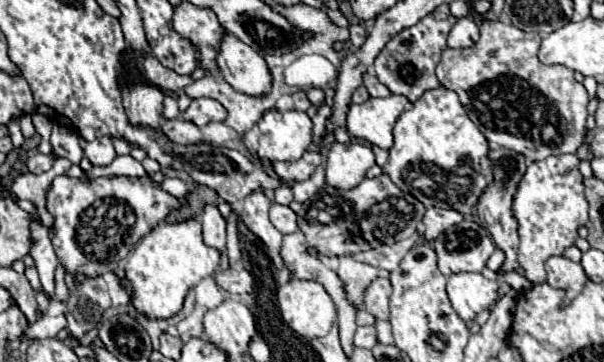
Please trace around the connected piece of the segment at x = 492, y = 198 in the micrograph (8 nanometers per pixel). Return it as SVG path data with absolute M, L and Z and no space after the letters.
M491 147L491 161L495 163L495 183L487 187L483 193L483 199L477 203L477 215L483 223L483 227L491 233L495 245L505 253L505 261L497 275L517 271L519 261L517 261L517 247L519 247L519 235L517 235L517 223L515 217L511 215L511 199L515 195L515 187L519 185L519 179L523 177L523 171L527 169L527 159L523 155L515 155L515 151L507 151L505 147Z

